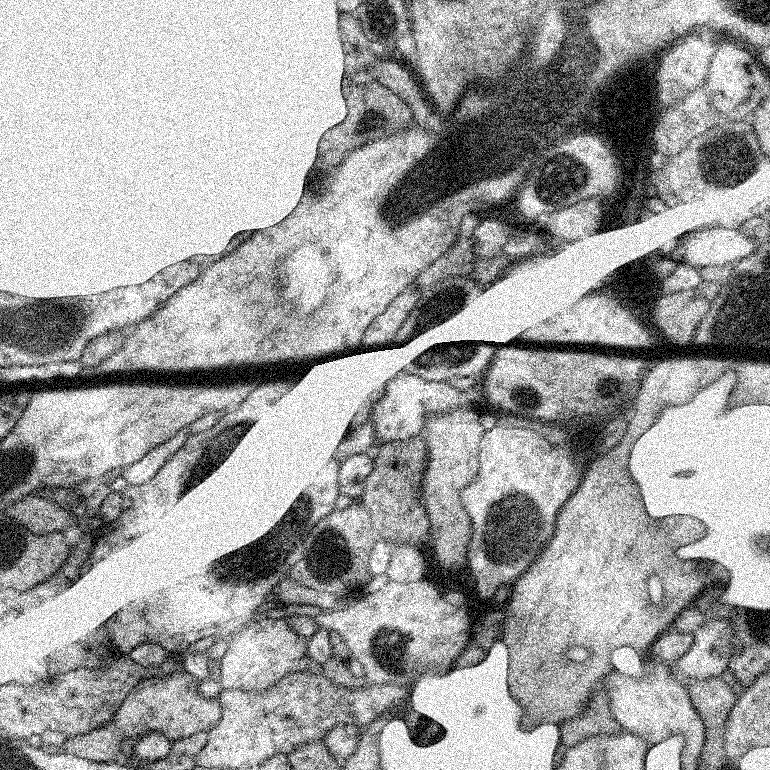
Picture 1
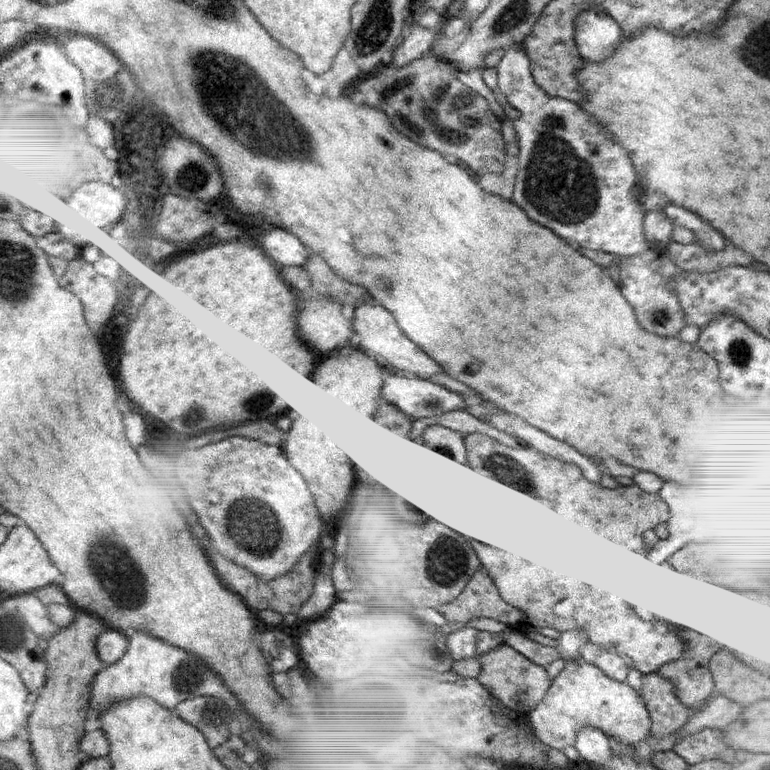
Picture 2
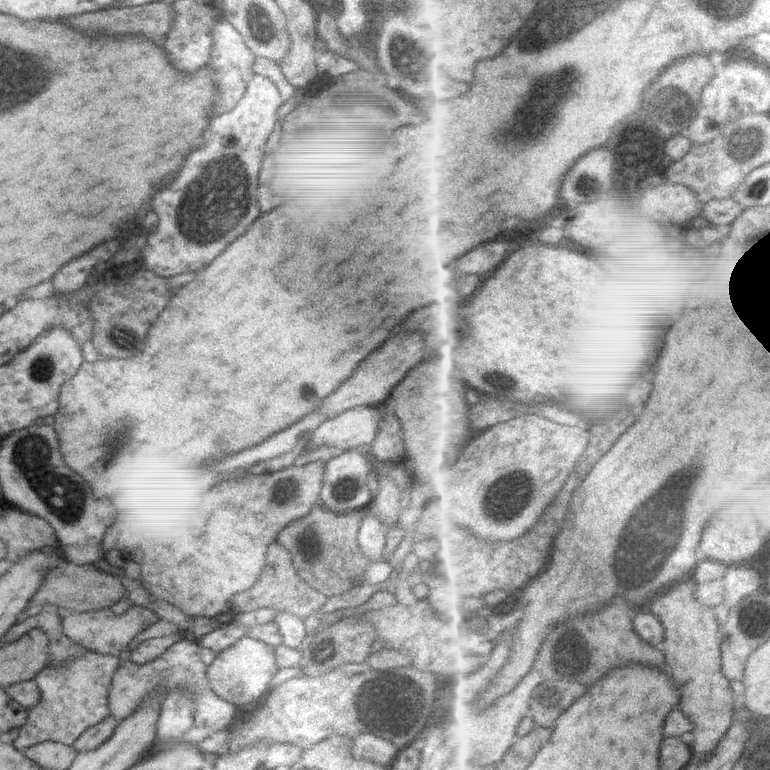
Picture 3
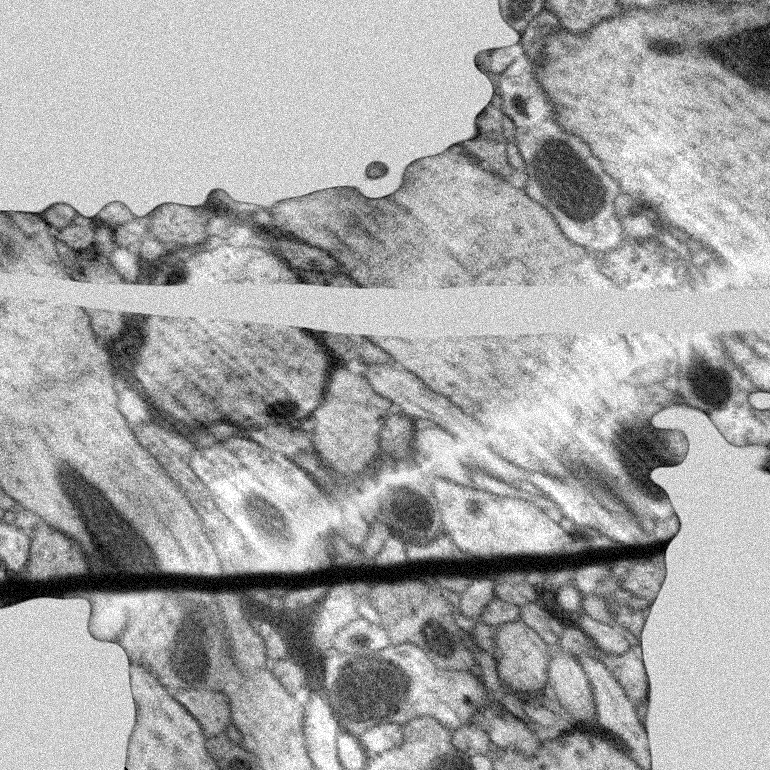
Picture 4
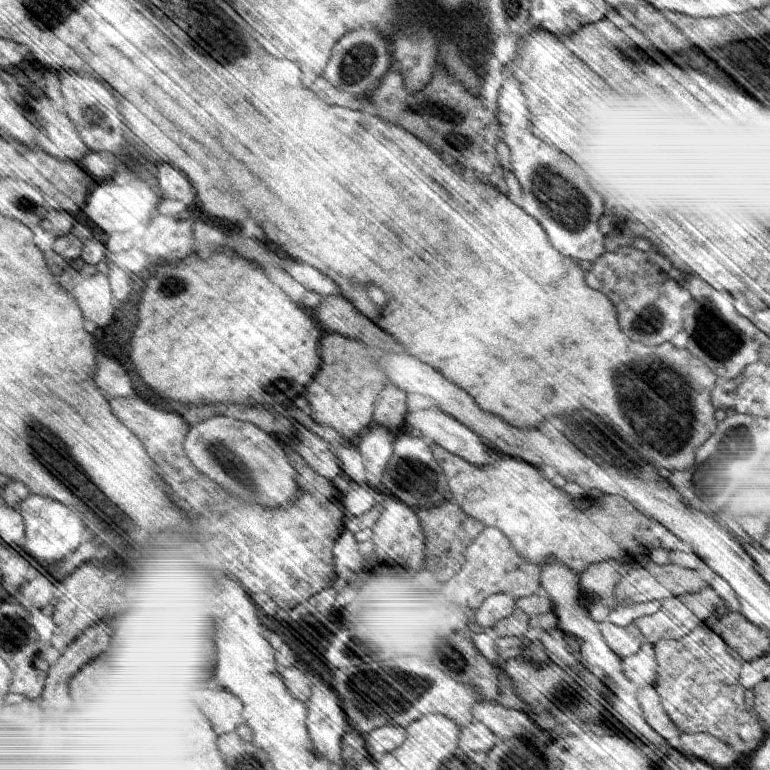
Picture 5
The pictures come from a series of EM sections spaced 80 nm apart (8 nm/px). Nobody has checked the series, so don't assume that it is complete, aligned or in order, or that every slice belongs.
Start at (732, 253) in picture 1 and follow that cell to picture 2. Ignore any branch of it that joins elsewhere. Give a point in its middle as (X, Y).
(91, 207)

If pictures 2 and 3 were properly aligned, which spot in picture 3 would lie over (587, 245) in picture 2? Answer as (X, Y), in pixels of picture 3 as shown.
(191, 267)

